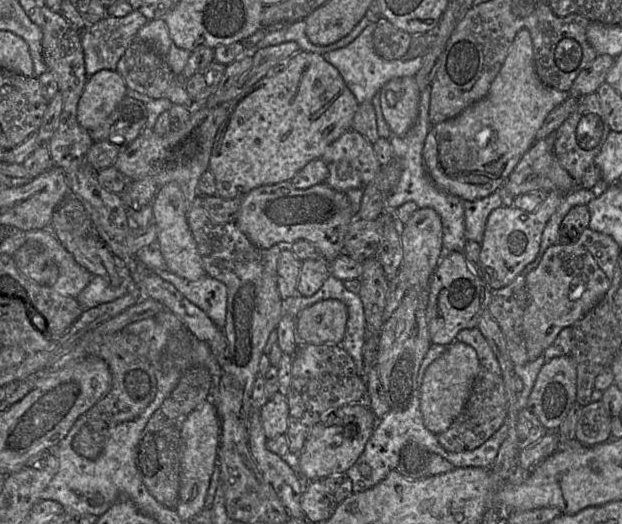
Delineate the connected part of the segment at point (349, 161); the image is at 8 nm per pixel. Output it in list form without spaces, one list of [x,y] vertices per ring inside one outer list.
[[[354,129],[346,131],[332,142],[321,158],[329,170],[325,182],[341,192],[364,188],[381,168],[373,145]]]

